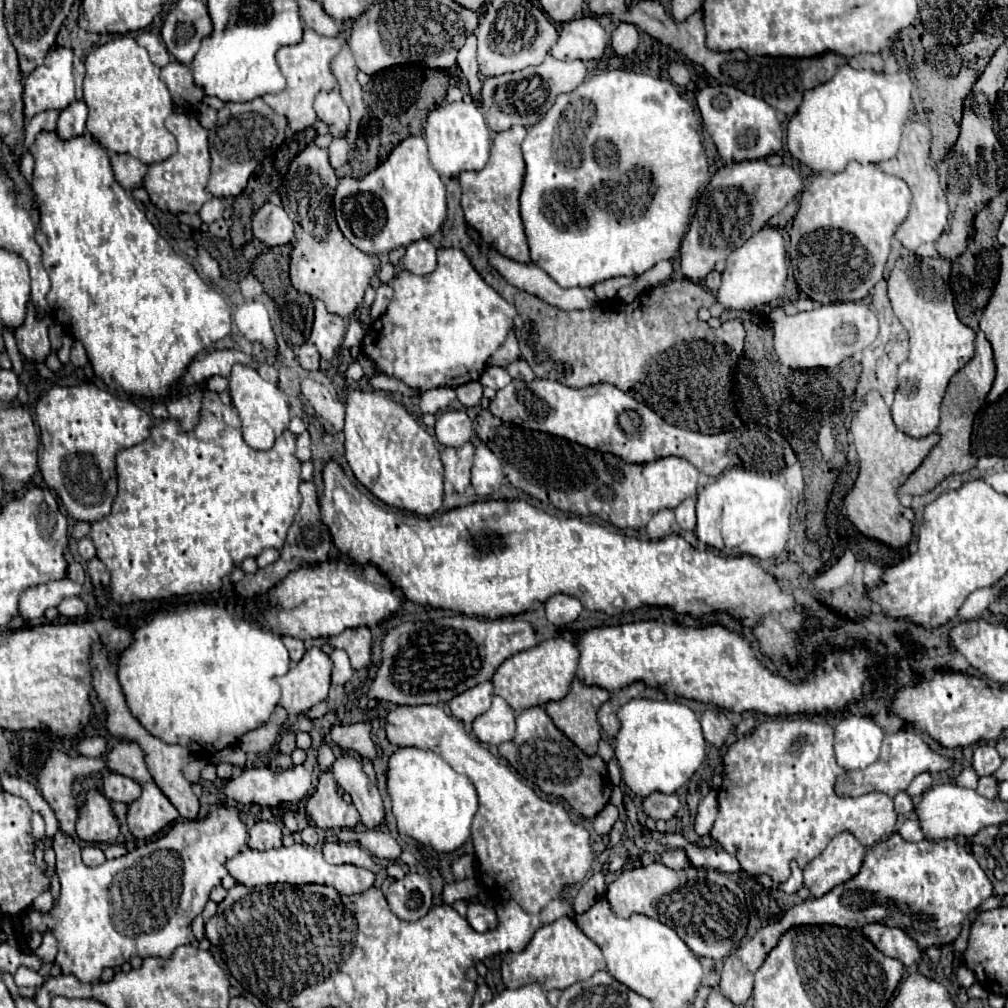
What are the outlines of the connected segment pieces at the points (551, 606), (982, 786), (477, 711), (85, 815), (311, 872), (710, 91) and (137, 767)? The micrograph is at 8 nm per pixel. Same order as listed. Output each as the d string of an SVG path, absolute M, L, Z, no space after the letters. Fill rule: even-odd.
M554 594L546 600L546 618L556 624L564 626L568 622L574 622L582 612L582 604L566 594Z
M984 776L984 778L978 780L978 788L976 790L986 798L994 798L998 794L998 782L994 778L990 778L990 776Z
M482 682L458 696L454 696L448 704L456 718L460 718L464 724L470 724L474 718L484 714L490 708L492 700L492 682Z
M88 790L86 792L86 800L84 804L80 806L80 816L76 818L76 834L86 840L86 842L114 842L118 832L120 832L120 826L118 826L118 820L112 812L112 802L100 794L98 790Z
M292 844L290 848L278 848L278 850L266 850L258 852L252 848L244 848L238 856L234 856L226 864L228 872L236 878L236 882L252 888L260 884L328 884L334 886L340 894L360 894L368 890L374 884L374 872L366 868L358 868L352 864L334 866L328 864L320 852L320 848L310 848L306 844Z
M726 84L708 85L698 91L697 108L702 114L704 128L712 134L718 154L726 162L756 160L776 154L782 148L784 132L776 118L776 110L756 96L748 96L742 90Z
M120 740L110 748L108 768L110 772L128 776L140 784L144 784L144 774L148 772L142 748L136 742L128 742L128 740Z

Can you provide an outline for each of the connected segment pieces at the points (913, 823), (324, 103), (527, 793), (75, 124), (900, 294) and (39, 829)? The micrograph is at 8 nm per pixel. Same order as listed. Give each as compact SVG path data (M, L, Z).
M916 816L906 818L906 820L902 822L902 826L900 826L898 832L900 832L900 836L902 836L904 840L908 840L908 842L920 842L920 840L924 840L924 834L922 834L922 828L920 828L920 822L918 822Z
M338 90L320 92L316 96L314 110L316 110L318 118L328 124L328 128L330 128L330 132L332 132L334 138L342 138L346 134L350 116L348 116L348 106L342 100L342 96L340 96Z
M398 706L386 714L384 726L386 726L388 740L392 744L434 750L456 772L466 774L474 784L480 798L480 808L472 822L472 844L478 860L480 882L488 892L494 892L492 896L500 900L514 900L526 912L538 914L550 900L560 898L566 886L574 886L586 878L594 860L590 832L584 826L574 824L560 802L550 802L540 798L510 766L502 764L486 746L482 746L478 740L468 736L460 720L448 716L438 706Z
M74 100L70 106L66 106L58 118L56 132L62 138L72 138L78 134L86 132L86 116L88 116L88 106L84 100Z
M910 256L900 258L888 278L888 296L892 302L894 314L898 316L898 320L902 322L902 326L910 334L910 356L898 368L900 386L896 390L896 400L892 404L892 418L894 418L896 428L902 430L904 434L910 434L912 438L924 438L924 436L938 430L940 404L942 404L946 386L948 386L950 378L962 366L966 366L966 362L970 362L970 358L974 358L976 332L958 320L956 310L954 310L954 296L948 286L948 278L950 278L950 262L948 260L944 260L944 258L916 258L916 256L914 256L914 262L910 262Z
M32 812L32 836L34 836L36 842L42 840L44 846L50 844L50 842L44 840L44 818L42 818L42 814L38 814L38 812Z

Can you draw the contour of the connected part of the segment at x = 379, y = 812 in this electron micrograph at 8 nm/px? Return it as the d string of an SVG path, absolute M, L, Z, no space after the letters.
M344 752L332 764L334 778L338 786L350 794L352 804L362 816L362 824L368 828L378 826L384 820L384 806L378 788L368 780L362 770L362 762L358 756Z

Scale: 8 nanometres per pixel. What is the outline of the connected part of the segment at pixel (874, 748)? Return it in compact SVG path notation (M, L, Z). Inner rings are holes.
M856 714L842 718L834 732L836 760L844 770L862 770L878 758L884 732L872 718Z

